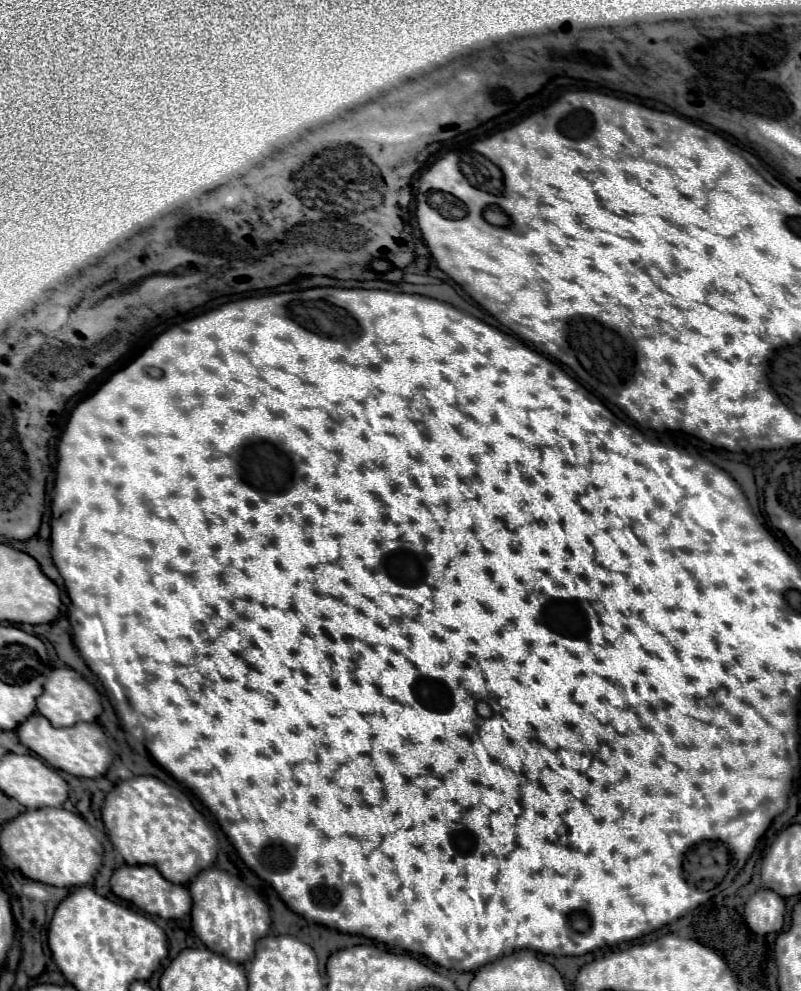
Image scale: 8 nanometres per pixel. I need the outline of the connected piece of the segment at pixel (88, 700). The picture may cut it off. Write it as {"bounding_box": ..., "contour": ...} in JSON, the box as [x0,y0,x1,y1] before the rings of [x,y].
{"bounding_box":[37,669,101,727],"contour":[[[53,669],[45,683],[43,683],[43,693],[37,697],[37,711],[45,715],[55,727],[73,727],[79,721],[97,721],[101,713],[101,701],[99,693],[91,683],[87,683],[81,673],[73,669]]]}

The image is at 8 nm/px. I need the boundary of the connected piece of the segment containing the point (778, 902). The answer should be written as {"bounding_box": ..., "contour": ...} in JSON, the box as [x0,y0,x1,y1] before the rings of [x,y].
{"bounding_box":[745,889,785,935],"contour":[[[769,889],[757,891],[745,903],[745,921],[749,929],[757,935],[781,931],[783,917],[785,917],[785,901]]]}

